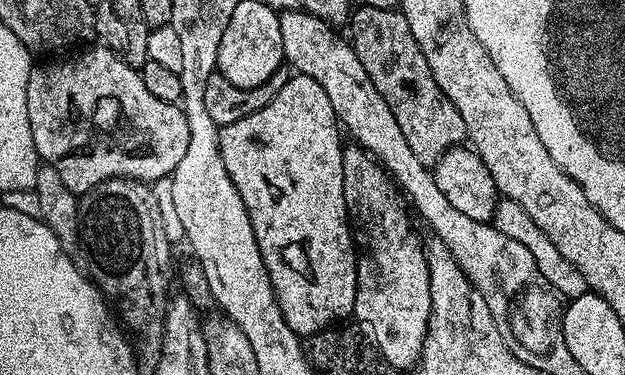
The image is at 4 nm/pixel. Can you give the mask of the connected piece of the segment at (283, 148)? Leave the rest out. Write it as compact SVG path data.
M294 74L258 114L223 125L219 134L226 174L230 174L246 206L246 214L250 214L250 226L254 226L262 262L270 274L282 318L290 330L307 338L343 321L340 320L343 316L351 317L356 297L356 246L344 197L342 158L345 145L340 144L342 132L334 106L330 106L330 98L326 98L326 90L322 90L314 78Z

